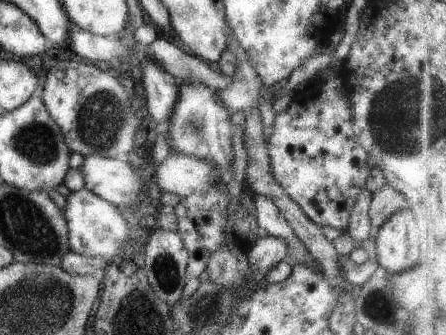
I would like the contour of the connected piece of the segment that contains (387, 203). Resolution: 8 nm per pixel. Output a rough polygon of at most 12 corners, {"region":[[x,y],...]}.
{"region":[[383,186],[371,194],[370,237],[388,216],[407,207],[400,192]]}

